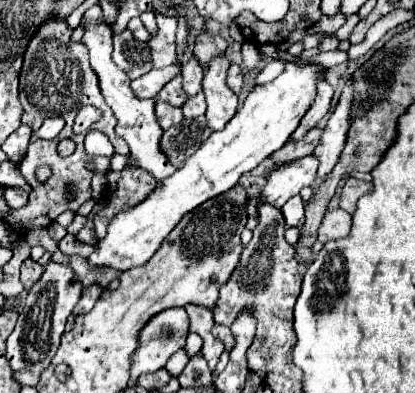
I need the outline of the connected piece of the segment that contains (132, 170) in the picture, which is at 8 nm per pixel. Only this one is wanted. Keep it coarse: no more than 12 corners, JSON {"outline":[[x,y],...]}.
{"outline":[[138,166],[106,172],[106,206],[96,214],[98,236],[118,212],[156,188]]}

